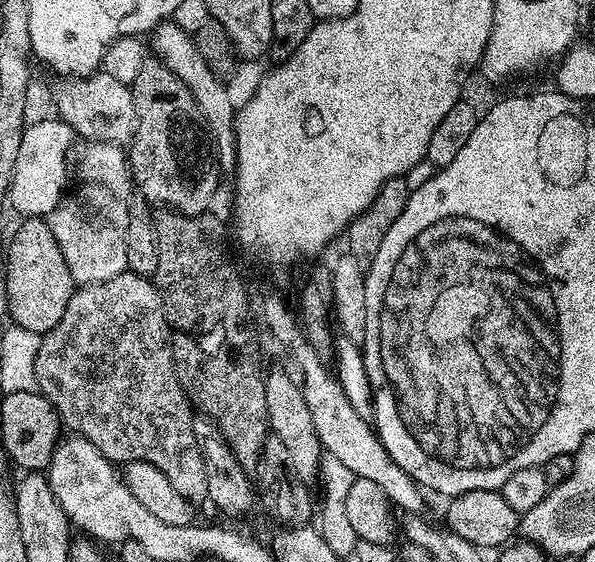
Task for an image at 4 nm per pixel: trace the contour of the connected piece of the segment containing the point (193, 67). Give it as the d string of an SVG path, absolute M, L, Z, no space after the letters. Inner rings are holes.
M175 22L159 23L152 32L152 38L154 38L153 54L162 60L164 66L172 69L172 73L176 73L176 77L180 77L180 81L184 81L188 93L192 93L192 97L204 117L206 127L210 131L210 137L214 140L217 166L223 172L225 172L224 170L226 173L233 172L236 161L236 133L234 132L236 102L234 103L233 97L230 96L230 91L226 88L227 84L218 79L216 73L212 73L212 69L208 69L204 57L200 57L200 53L196 49L192 35L178 27Z

